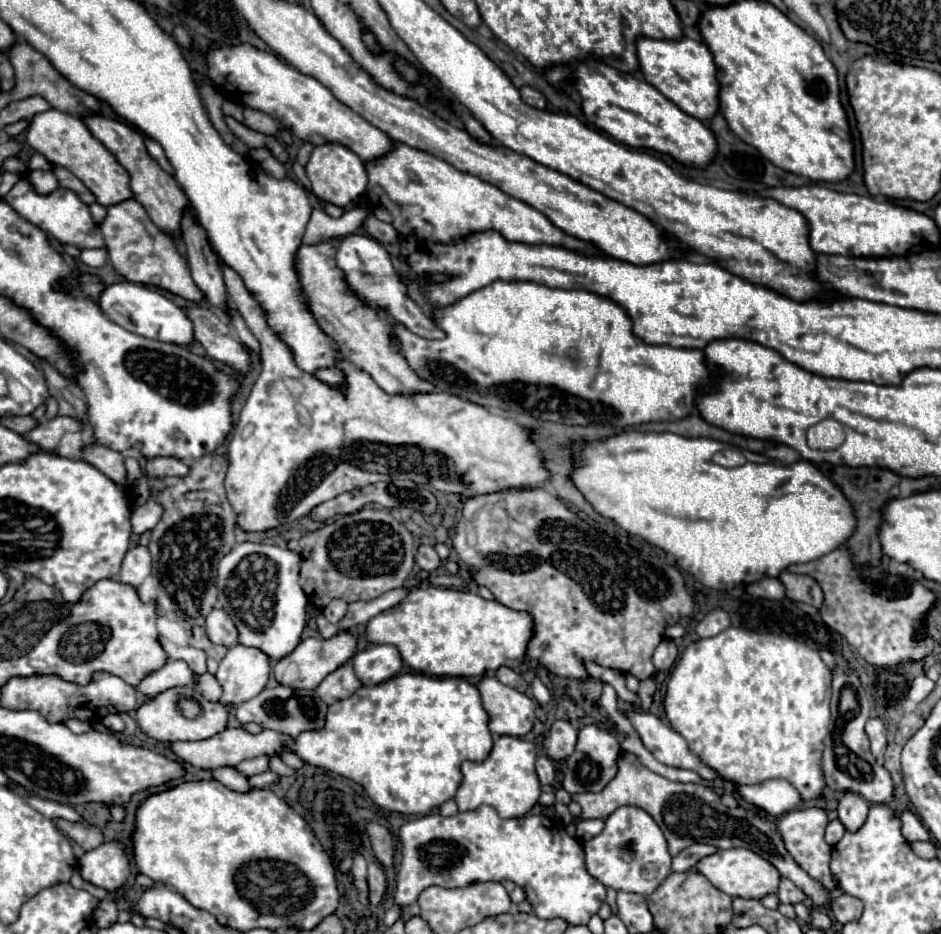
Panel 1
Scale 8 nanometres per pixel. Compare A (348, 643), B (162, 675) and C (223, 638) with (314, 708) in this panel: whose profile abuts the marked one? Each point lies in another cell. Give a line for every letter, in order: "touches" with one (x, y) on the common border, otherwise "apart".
A: touches (294, 688)
B: apart
C: apart

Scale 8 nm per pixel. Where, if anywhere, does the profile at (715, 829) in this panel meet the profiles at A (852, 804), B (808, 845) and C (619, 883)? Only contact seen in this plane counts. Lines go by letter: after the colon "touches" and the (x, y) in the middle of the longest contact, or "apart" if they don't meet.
A: apart
B: touches (797, 863)
C: touches (650, 816)

